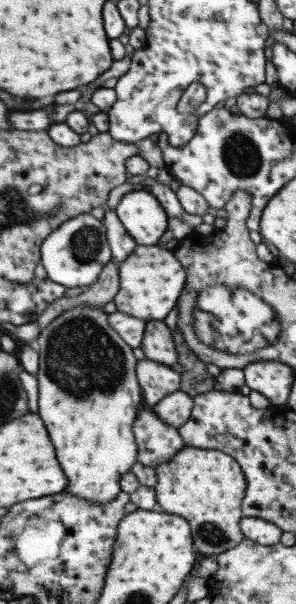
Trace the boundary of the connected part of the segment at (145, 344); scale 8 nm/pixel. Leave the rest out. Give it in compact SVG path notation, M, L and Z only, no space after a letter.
M164 321L146 322L144 338L140 347L146 359L171 367L178 363L175 346L171 331Z

